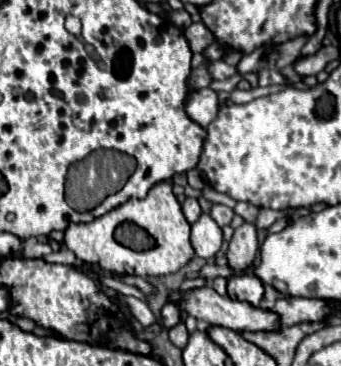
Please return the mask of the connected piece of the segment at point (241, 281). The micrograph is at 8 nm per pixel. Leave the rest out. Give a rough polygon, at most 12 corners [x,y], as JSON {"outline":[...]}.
{"outline":[[233,275],[227,285],[231,299],[257,307],[263,285],[255,275]]}

